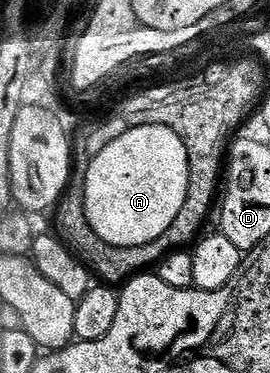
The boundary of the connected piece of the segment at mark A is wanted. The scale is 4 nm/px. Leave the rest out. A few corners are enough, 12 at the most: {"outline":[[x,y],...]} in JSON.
{"outline":[[140,125],[88,162],[89,226],[116,249],[183,211],[187,147]]}

